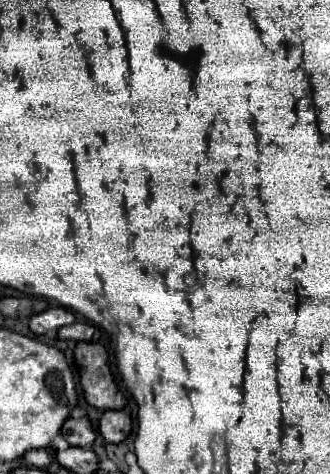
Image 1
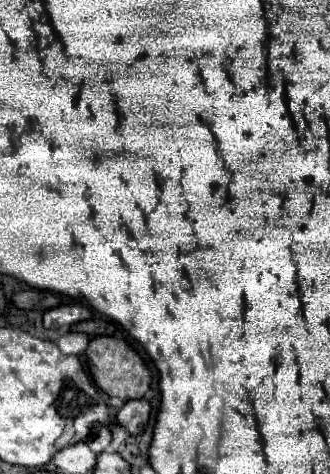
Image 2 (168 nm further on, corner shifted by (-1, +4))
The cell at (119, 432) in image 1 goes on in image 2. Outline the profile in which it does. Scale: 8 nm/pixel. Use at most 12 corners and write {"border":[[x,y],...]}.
{"border":[[146,399],[128,401],[118,423],[138,435],[150,421]]}

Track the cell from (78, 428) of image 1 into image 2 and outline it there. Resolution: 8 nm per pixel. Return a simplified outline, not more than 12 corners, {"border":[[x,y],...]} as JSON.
{"border":[[100,427],[88,443],[90,449],[98,455],[108,449],[112,441],[112,431]]}

